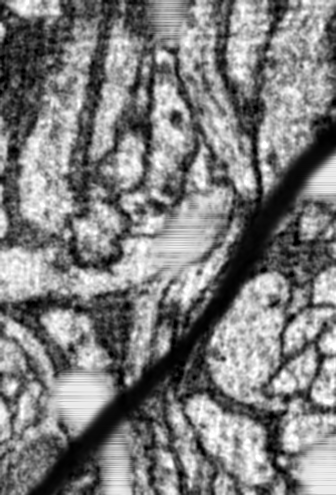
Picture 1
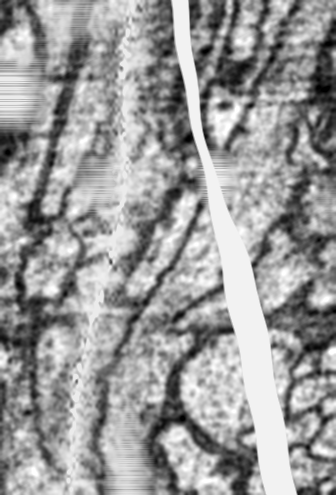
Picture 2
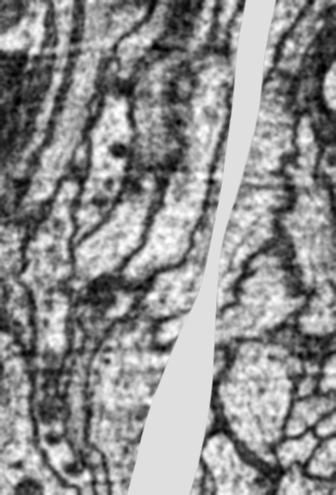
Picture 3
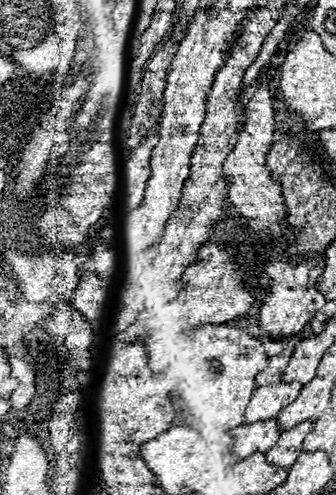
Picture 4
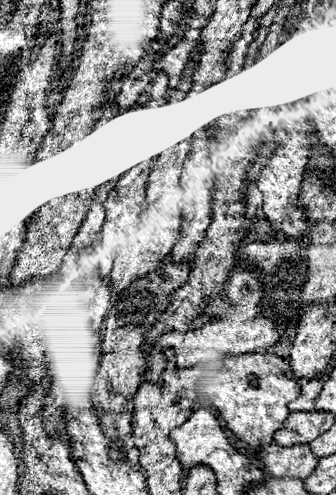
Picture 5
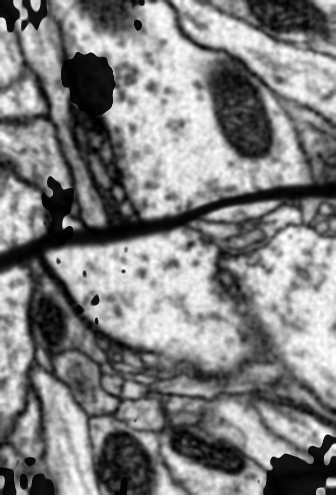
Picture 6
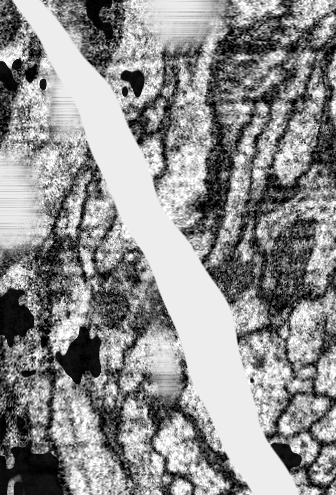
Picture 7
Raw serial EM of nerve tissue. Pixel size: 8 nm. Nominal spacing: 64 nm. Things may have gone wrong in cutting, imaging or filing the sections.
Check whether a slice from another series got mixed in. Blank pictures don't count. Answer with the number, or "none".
6

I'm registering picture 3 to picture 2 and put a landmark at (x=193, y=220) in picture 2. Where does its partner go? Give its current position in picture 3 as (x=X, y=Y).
(x=197, y=227)

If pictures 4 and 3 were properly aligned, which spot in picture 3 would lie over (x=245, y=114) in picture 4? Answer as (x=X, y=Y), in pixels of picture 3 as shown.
(x=288, y=132)

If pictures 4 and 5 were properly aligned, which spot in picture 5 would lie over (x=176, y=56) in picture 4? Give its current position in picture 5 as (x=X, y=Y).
(x=192, y=64)

